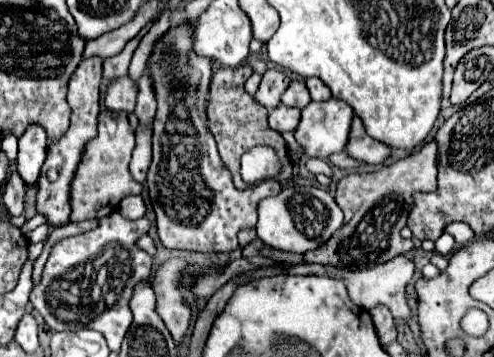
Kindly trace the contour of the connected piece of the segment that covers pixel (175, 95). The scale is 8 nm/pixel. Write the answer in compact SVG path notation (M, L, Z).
M179 24L169 30L155 46L149 58L149 72L153 74L153 86L157 94L157 114L153 122L153 162L147 172L149 196L157 214L159 240L169 250L195 250L195 252L233 252L237 242L237 232L241 228L253 228L257 222L257 204L265 196L275 196L281 192L277 180L263 180L247 190L237 190L231 182L231 174L217 154L213 134L207 126L207 92L211 80L211 60L199 58L191 46L191 26Z

